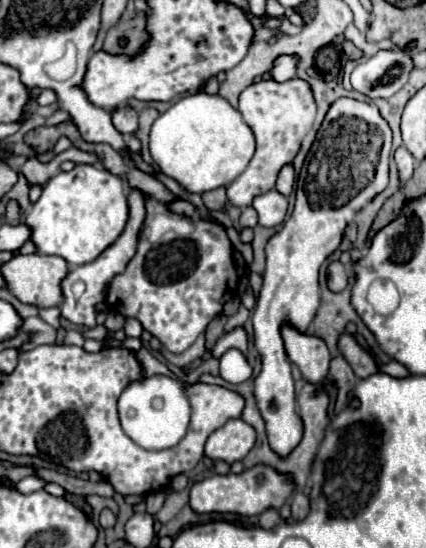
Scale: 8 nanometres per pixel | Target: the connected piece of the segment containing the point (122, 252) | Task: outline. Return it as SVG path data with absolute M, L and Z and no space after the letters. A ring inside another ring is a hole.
M129 188L129 220L127 220L127 226L121 232L121 236L97 260L93 260L89 264L83 264L83 266L75 266L75 268L69 270L67 278L63 280L63 282L67 282L67 300L61 304L61 316L67 318L69 322L83 324L83 326L89 326L89 328L97 326L97 322L95 322L95 316L97 316L95 314L95 304L105 300L105 292L107 292L113 276L123 272L127 262L137 252L139 232L141 232L145 214L147 214L145 212L145 200L147 198L149 196L145 196L145 192L137 192L137 188Z

